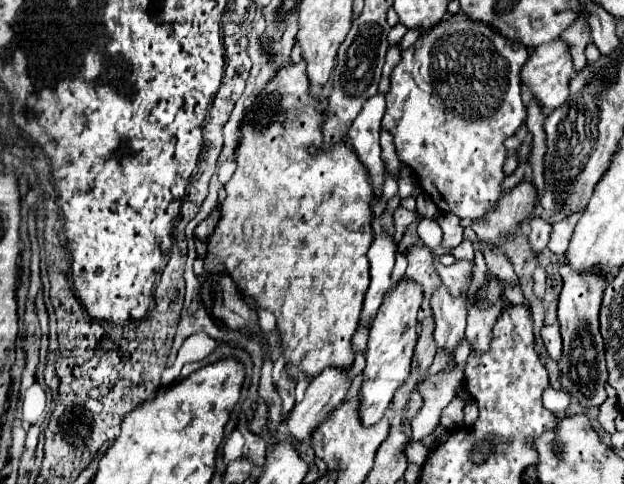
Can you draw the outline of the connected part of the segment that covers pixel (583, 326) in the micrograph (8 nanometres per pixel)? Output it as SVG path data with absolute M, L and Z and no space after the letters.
M566 257L560 261L558 273L562 275L562 291L560 291L560 303L558 303L558 323L564 339L564 355L558 361L560 365L560 383L564 391L568 391L576 401L580 401L582 407L600 407L606 401L606 359L604 359L604 343L600 335L600 323L598 323L598 311L602 305L602 291L606 289L608 279L602 279L602 275L578 275L566 263Z

